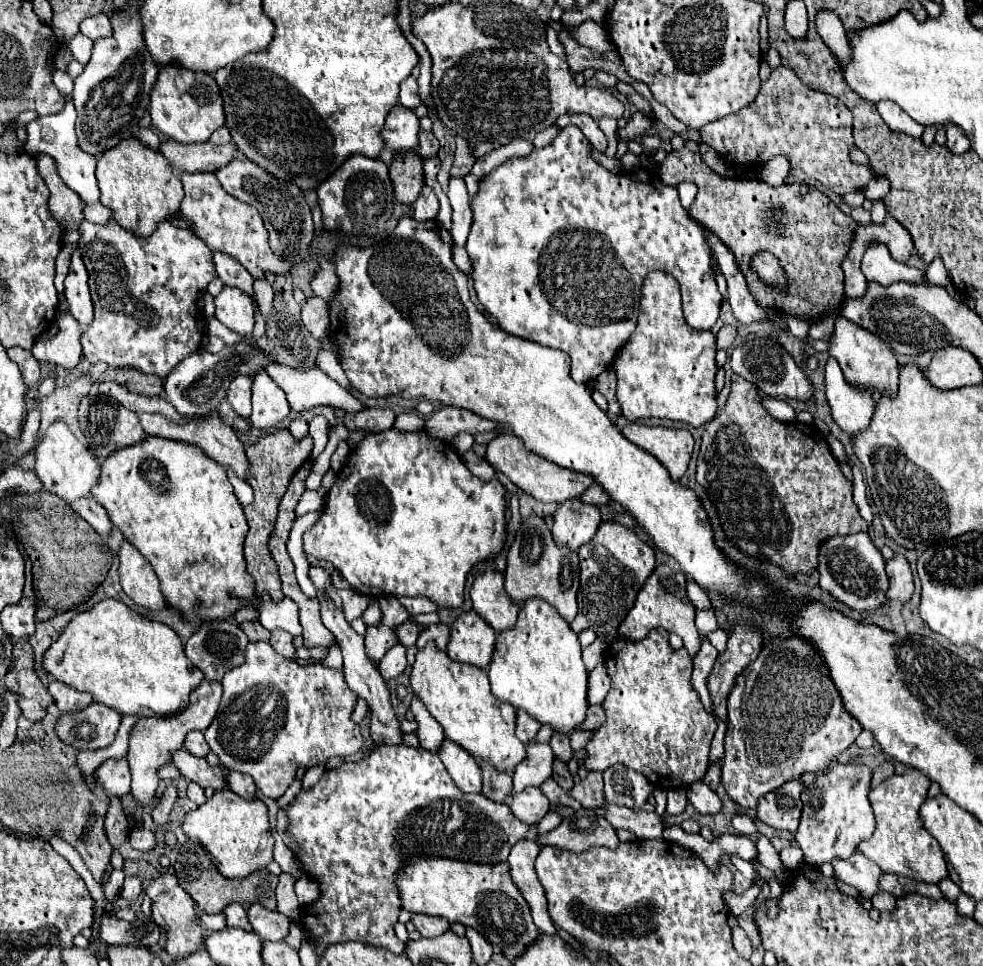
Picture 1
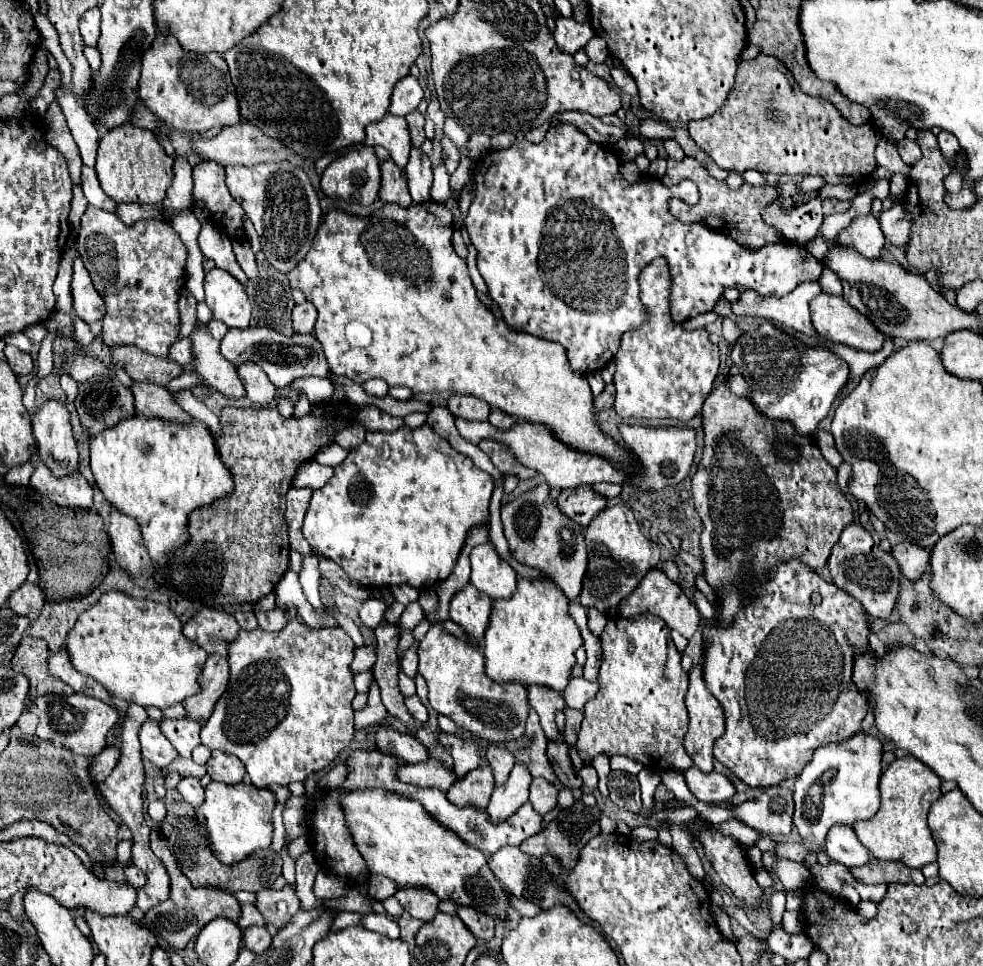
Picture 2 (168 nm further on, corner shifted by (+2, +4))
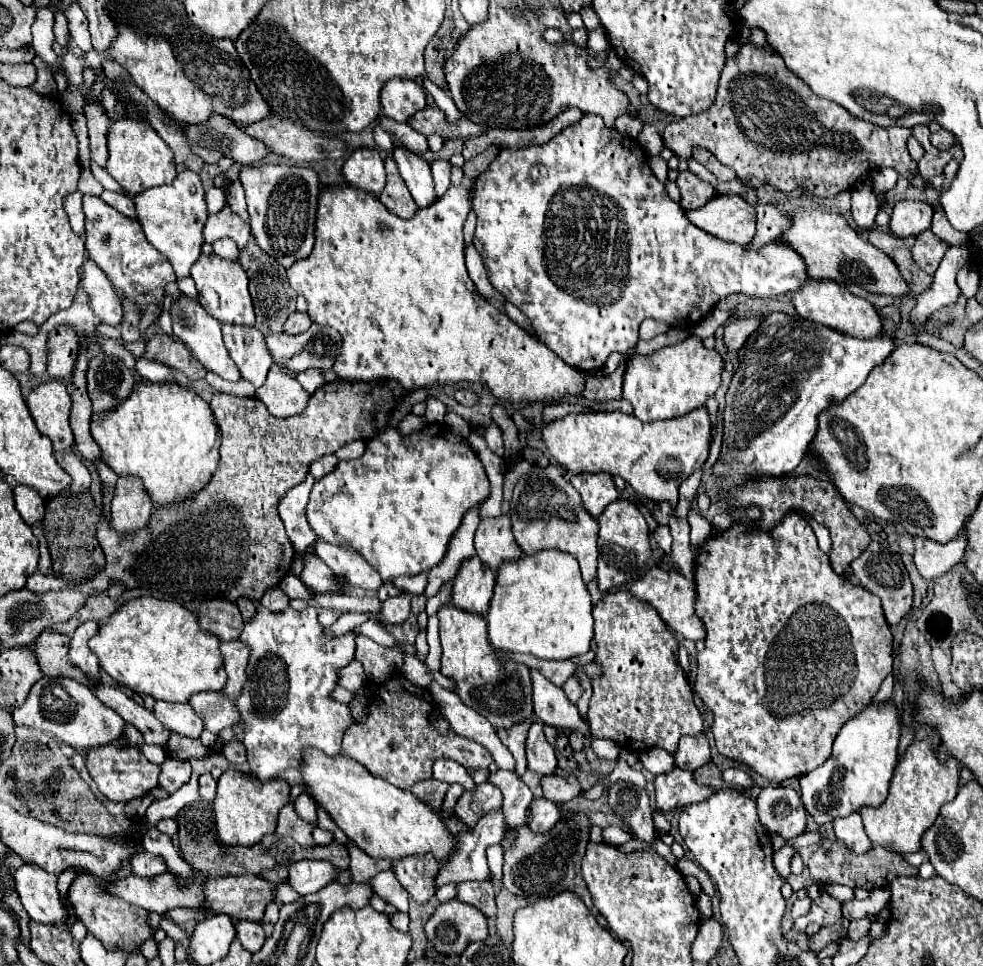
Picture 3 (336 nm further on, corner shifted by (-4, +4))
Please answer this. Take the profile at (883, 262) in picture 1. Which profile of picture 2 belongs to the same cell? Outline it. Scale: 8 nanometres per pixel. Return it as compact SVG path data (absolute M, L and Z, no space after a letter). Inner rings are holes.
M864 215L852 221L850 227L846 227L836 243L840 247L852 247L854 251L858 251L860 255L864 255L866 259L882 259L882 251L884 251L884 235L880 229L880 223L874 215Z

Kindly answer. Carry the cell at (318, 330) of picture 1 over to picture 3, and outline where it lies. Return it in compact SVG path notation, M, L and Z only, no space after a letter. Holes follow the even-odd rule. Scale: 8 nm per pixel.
M292 313L284 323L284 333L298 335L298 333L304 333L310 325L312 325L312 321L310 321L308 313Z

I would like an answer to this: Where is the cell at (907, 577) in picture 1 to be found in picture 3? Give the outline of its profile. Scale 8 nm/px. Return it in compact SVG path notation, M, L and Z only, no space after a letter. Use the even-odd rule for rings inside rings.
M960 533L956 539L952 539L946 545L940 545L932 539L916 537L914 545L916 545L914 549L916 569L920 571L922 577L932 579L944 575L946 571L950 571L950 567L962 561L962 555L966 553L966 535Z

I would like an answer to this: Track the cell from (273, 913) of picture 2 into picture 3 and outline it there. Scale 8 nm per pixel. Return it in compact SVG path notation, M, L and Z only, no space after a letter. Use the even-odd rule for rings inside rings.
M302 859L290 865L290 885L300 895L310 895L338 877L340 869L324 859Z

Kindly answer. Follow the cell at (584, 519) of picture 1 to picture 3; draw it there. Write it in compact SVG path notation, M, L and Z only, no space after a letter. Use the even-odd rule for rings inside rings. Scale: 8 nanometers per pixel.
M606 473L574 475L570 479L570 483L574 483L574 489L580 493L584 507L592 517L598 517L606 509L608 503L612 503L620 497L612 477Z

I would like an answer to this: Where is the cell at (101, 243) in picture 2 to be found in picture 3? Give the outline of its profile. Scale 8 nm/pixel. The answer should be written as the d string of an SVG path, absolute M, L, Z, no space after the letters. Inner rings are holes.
M84 195L82 209L86 215L86 251L90 259L108 275L114 289L138 303L142 311L150 305L162 305L164 285L174 281L176 275L168 259L146 241L140 223L136 219L124 217L94 195Z

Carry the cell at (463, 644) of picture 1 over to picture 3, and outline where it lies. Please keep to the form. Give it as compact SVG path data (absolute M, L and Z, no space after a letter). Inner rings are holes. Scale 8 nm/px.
M474 555L462 561L456 577L454 577L454 593L452 603L464 611L486 615L492 589L494 589L494 571L490 571L480 559Z

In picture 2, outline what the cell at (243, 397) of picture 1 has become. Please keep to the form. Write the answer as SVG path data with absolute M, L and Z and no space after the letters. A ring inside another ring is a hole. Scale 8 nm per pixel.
M196 329L190 335L190 339L194 343L196 371L206 379L208 387L212 387L214 391L230 399L246 397L244 385L236 373L236 367L220 355L218 341L214 341L204 329Z

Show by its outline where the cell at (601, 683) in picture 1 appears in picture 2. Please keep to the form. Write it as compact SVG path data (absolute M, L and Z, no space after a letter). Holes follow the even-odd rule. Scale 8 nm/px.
M574 677L568 685L568 689L564 691L564 701L572 709L582 709L584 703L588 703L588 699L594 699L596 695L598 695L596 681L588 681L584 677Z

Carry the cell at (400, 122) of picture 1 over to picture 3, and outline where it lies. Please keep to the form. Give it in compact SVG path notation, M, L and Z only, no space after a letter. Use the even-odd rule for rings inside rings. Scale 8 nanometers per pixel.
M396 139L394 143L398 145L394 149L394 161L398 163L400 175L408 187L408 191L412 193L414 203L424 209L430 207L438 197L434 193L434 181L432 181L432 173L430 173L430 163L424 161L422 157L406 151L406 147L402 147Z

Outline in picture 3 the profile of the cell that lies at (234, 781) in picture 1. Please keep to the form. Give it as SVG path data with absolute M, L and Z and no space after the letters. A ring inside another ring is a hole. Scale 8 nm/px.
M232 739L230 743L226 743L224 749L222 749L222 753L224 753L232 763L236 763L236 765L246 763L246 749L244 749L242 743L236 741L236 739Z

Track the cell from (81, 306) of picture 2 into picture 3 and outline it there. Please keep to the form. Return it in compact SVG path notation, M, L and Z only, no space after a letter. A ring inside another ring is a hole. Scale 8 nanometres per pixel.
M88 259L82 265L82 287L86 289L86 293L90 295L90 309L94 311L94 315L108 325L120 327L122 323L122 301L118 297L118 293L114 291L112 283L106 279L104 271L100 271L100 267Z

